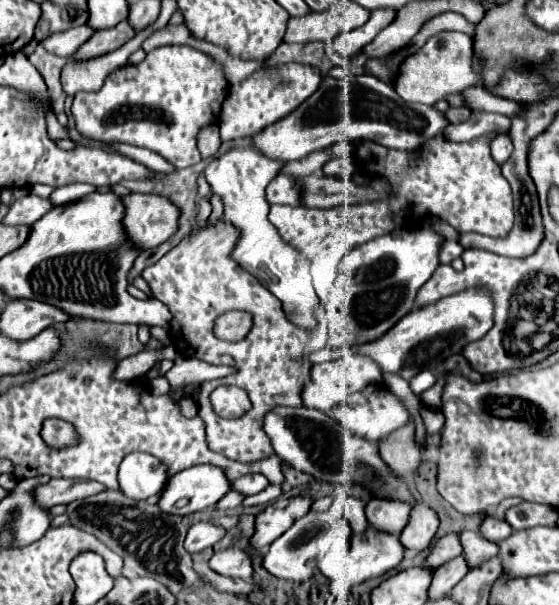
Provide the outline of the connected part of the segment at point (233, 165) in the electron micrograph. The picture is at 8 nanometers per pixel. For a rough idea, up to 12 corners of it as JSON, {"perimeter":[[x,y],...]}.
{"perimeter":[[230,148],[204,174],[240,230],[232,258],[300,328],[316,316],[308,260],[266,218],[280,162]]}

